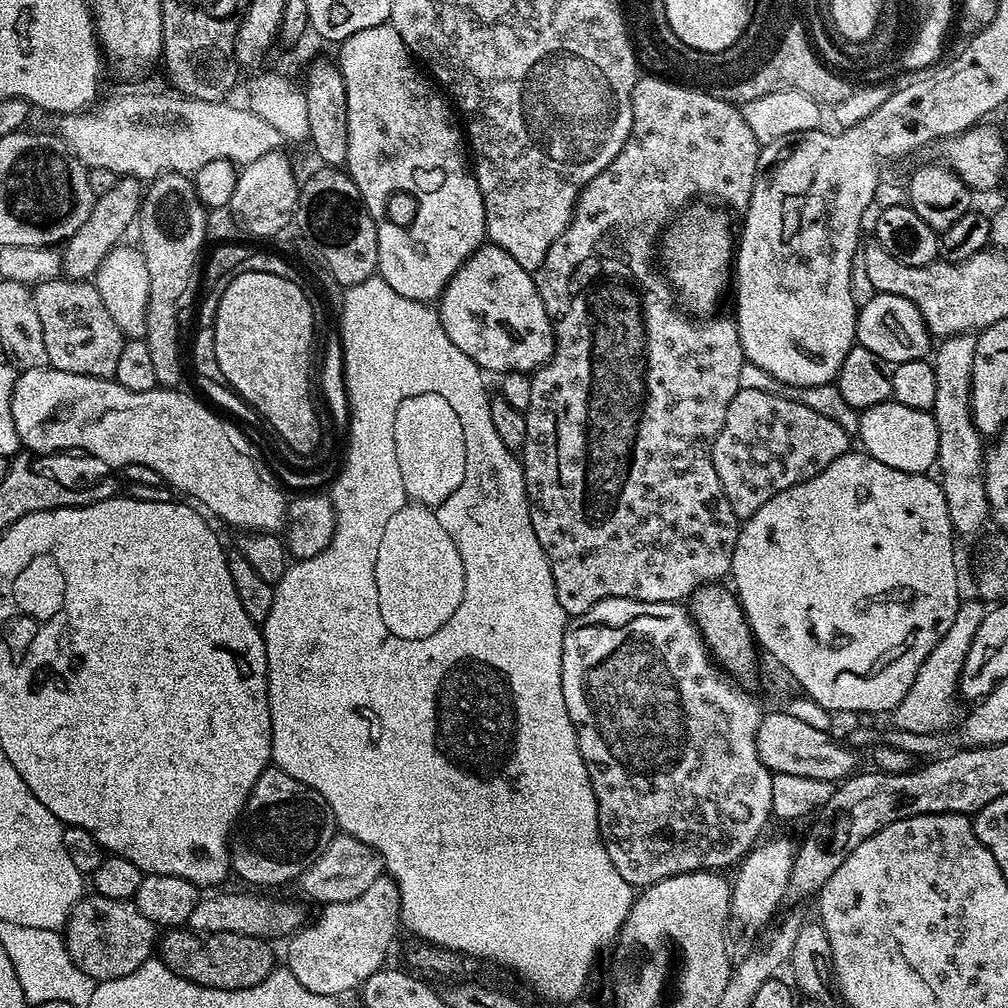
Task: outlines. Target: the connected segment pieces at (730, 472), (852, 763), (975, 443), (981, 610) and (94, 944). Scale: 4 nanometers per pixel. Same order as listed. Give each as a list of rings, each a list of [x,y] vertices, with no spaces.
[[[741,388],[734,394],[734,402],[730,402],[730,410],[726,410],[726,422],[722,422],[718,438],[714,438],[714,471],[734,514],[742,522],[749,520],[758,506],[770,502],[774,494],[814,478],[834,458],[850,451],[850,434],[838,422],[818,414],[818,410],[810,410],[799,398],[791,400],[780,395],[779,391]]]
[[[787,710],[765,711],[756,735],[758,758],[773,774],[798,774],[802,778],[818,778],[822,782],[835,785],[837,782],[847,780],[857,771],[857,753],[847,743],[839,744],[828,735],[825,729],[810,726],[810,722],[794,718],[794,714]]]
[[[964,332],[960,336],[945,336],[939,341],[938,347],[935,349],[934,363],[932,364],[932,369],[934,370],[934,383],[935,383],[935,393],[934,393],[934,406],[930,409],[934,422],[938,426],[938,454],[936,455],[935,467],[940,468],[940,476],[938,475],[938,483],[940,489],[944,492],[944,497],[946,498],[946,510],[950,514],[950,522],[952,523],[953,533],[957,537],[960,536],[972,536],[980,527],[985,523],[986,525],[990,520],[990,509],[988,507],[988,499],[986,498],[986,486],[984,485],[984,453],[985,447],[982,443],[982,437],[979,431],[972,425],[972,407],[970,406],[970,390],[972,389],[972,371],[974,370],[974,350],[976,349],[976,336],[971,332]]]
[[[965,599],[961,603],[954,623],[950,625],[950,630],[946,630],[946,634],[940,639],[938,646],[934,646],[934,650],[930,650],[926,662],[922,662],[906,698],[902,698],[902,702],[896,707],[895,727],[907,732],[943,733],[944,727],[951,722],[952,699],[957,699],[958,696],[960,671],[964,668],[964,659],[986,611],[985,605],[979,599],[973,599]]]
[[[85,895],[74,906],[62,935],[70,958],[94,981],[113,980],[126,974],[134,974],[142,962],[153,955],[158,944],[158,929],[145,918],[132,900],[102,898]]]

